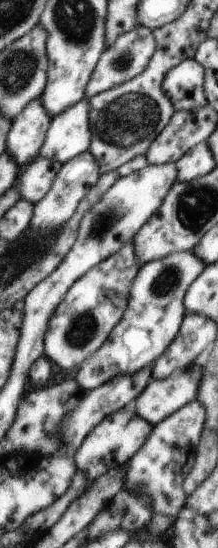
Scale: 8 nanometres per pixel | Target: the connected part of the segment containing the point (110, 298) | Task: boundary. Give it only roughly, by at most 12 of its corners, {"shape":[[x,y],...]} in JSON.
{"shape":[[124,243],[49,321],[43,356],[71,371],[127,313],[140,266]]}

